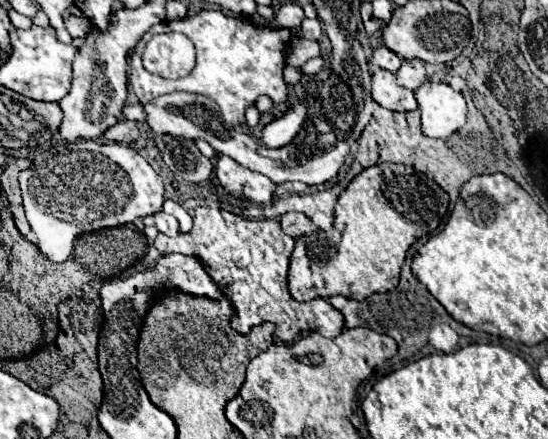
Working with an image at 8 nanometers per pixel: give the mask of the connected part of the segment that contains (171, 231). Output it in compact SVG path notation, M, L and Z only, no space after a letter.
M160 211L154 215L154 219L159 232L169 236L177 236L180 233L178 221L173 216Z

